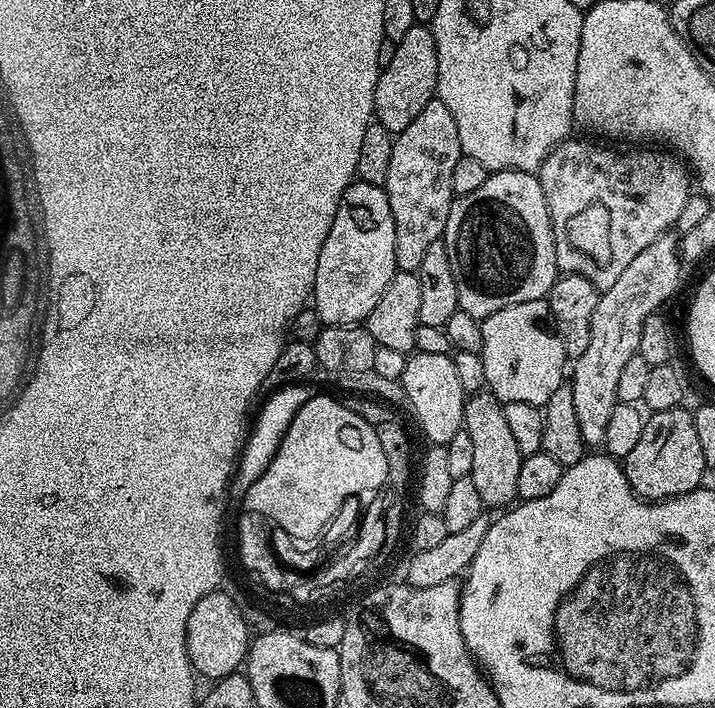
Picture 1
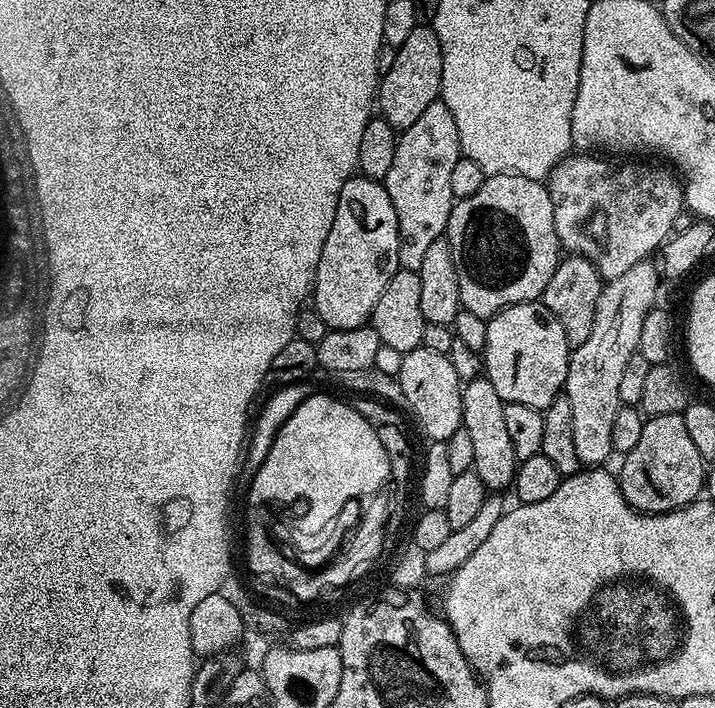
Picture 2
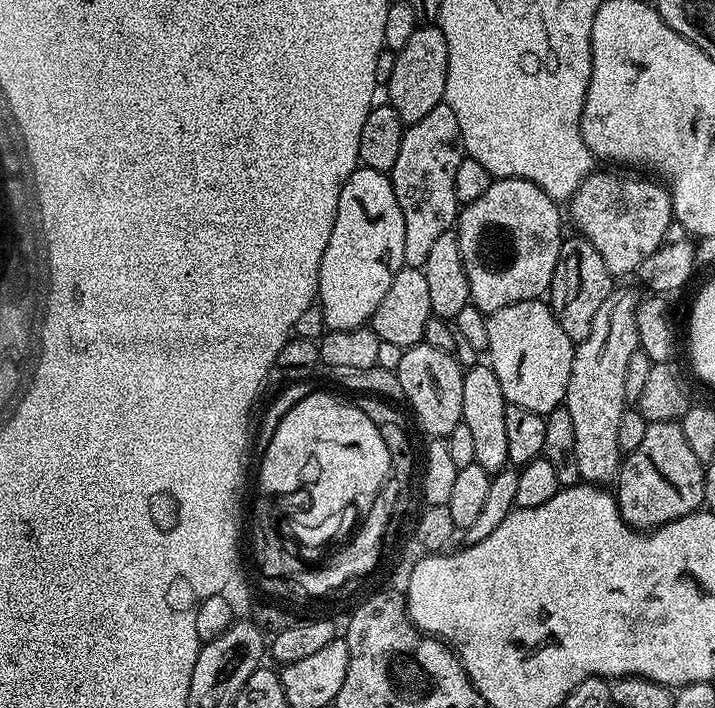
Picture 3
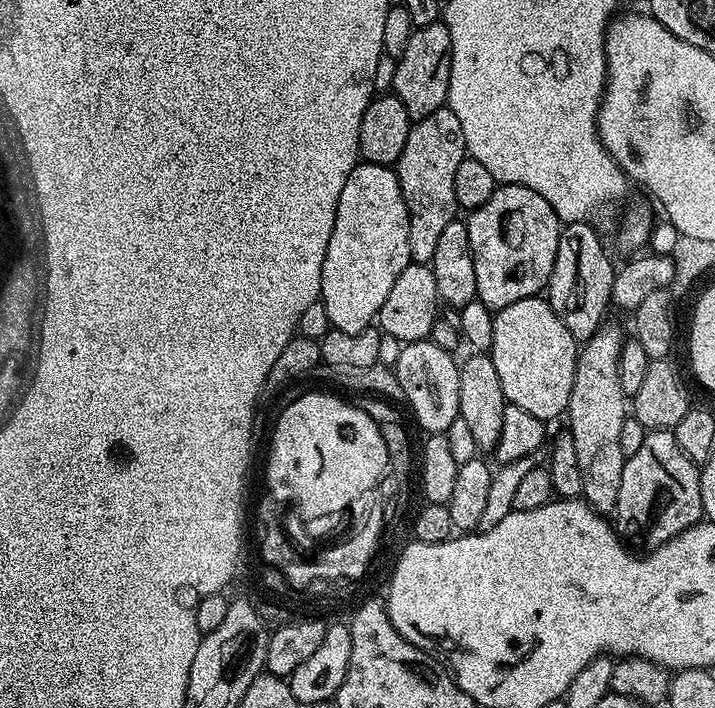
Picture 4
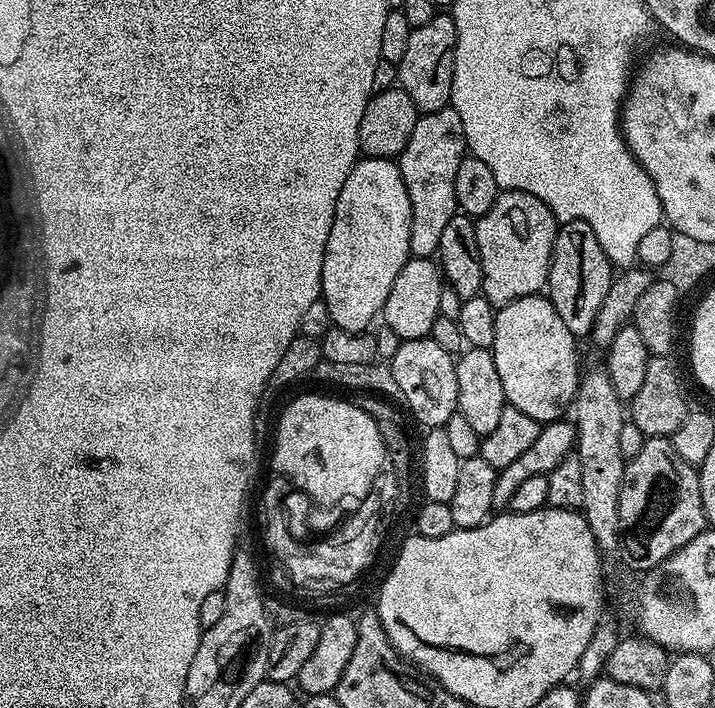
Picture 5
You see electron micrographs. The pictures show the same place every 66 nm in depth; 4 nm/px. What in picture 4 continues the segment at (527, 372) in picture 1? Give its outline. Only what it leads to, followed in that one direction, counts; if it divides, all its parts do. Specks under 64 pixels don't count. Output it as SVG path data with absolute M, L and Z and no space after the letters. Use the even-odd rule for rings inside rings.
M540 296L522 298L522 302L499 309L495 318L490 355L505 401L522 406L522 410L545 422L551 422L555 416L563 417L568 411L578 355L578 342L570 330L562 326L558 314Z

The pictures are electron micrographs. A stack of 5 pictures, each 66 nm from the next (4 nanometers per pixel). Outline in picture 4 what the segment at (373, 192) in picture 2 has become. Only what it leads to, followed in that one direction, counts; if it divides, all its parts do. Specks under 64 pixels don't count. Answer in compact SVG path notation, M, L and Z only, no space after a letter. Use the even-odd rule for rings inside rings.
M357 163L350 178L346 178L346 186L342 186L342 198L338 198L338 210L336 211L334 230L330 234L330 246L326 246L326 258L322 262L322 286L320 287L319 301L325 304L326 315L331 327L342 330L342 334L358 334L362 330L373 327L374 321L382 310L382 302L386 302L386 297L390 295L390 290L394 287L394 281L397 280L398 274L402 274L402 270L406 270L406 266L411 263L413 263L413 258L410 254L410 218L406 210L406 202L402 198L402 190L396 177L395 167L386 164Z

